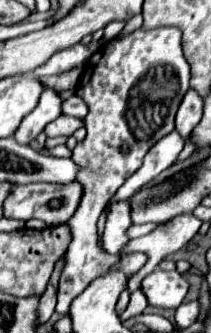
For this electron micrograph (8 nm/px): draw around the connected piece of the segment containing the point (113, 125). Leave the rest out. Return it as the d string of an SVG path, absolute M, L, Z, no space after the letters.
M157 27L151 31L137 29L133 33L115 37L109 43L101 45L101 49L95 55L91 55L91 59L85 63L85 71L77 87L77 95L83 97L89 105L89 113L85 117L87 137L81 143L77 143L71 155L71 159L79 167L77 179L83 183L83 201L79 203L75 217L71 217L69 221L73 239L71 239L71 247L67 247L67 253L65 253L67 265L59 281L57 307L55 307L57 313L67 315L73 299L81 294L94 279L107 275L109 269L119 263L117 255L109 255L97 245L97 219L105 203L119 189L119 185L123 185L123 181L141 167L141 161L145 153L151 149L151 145L155 145L161 137L165 137L175 129L175 113L187 89L189 89L189 65L181 51L181 31L175 27Z

